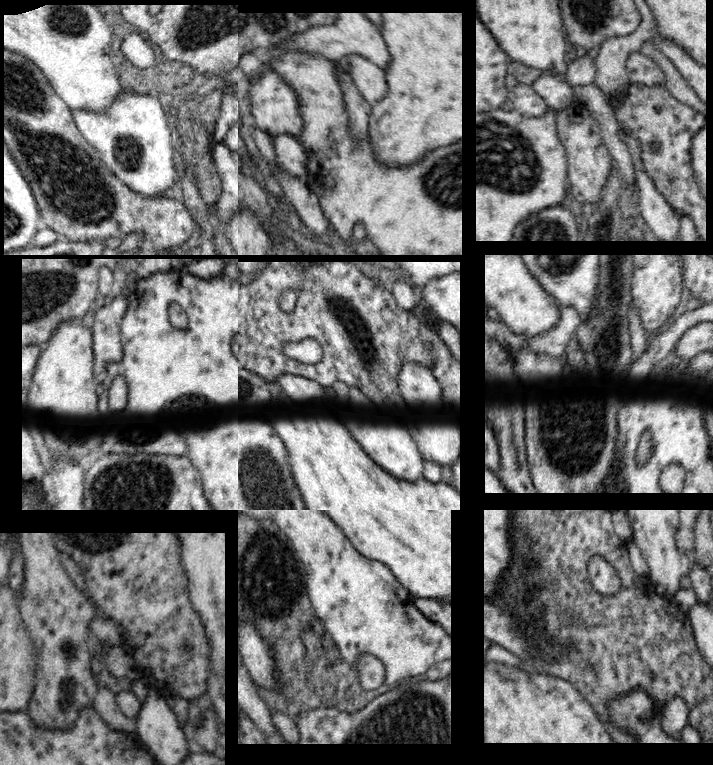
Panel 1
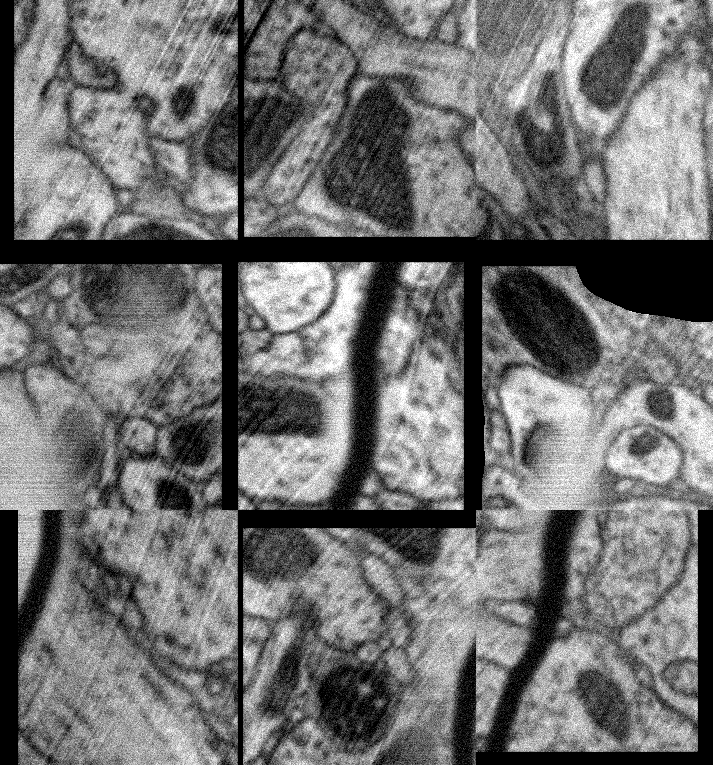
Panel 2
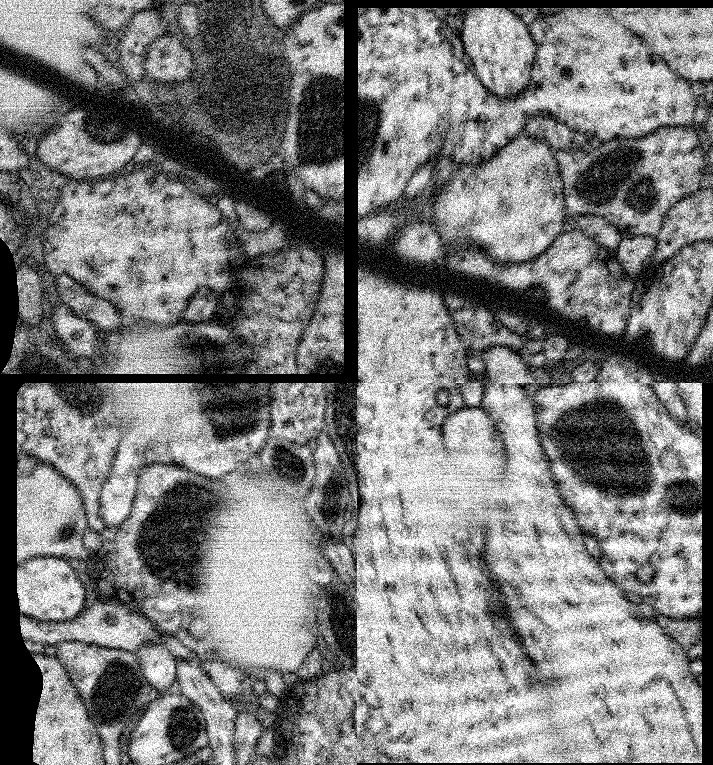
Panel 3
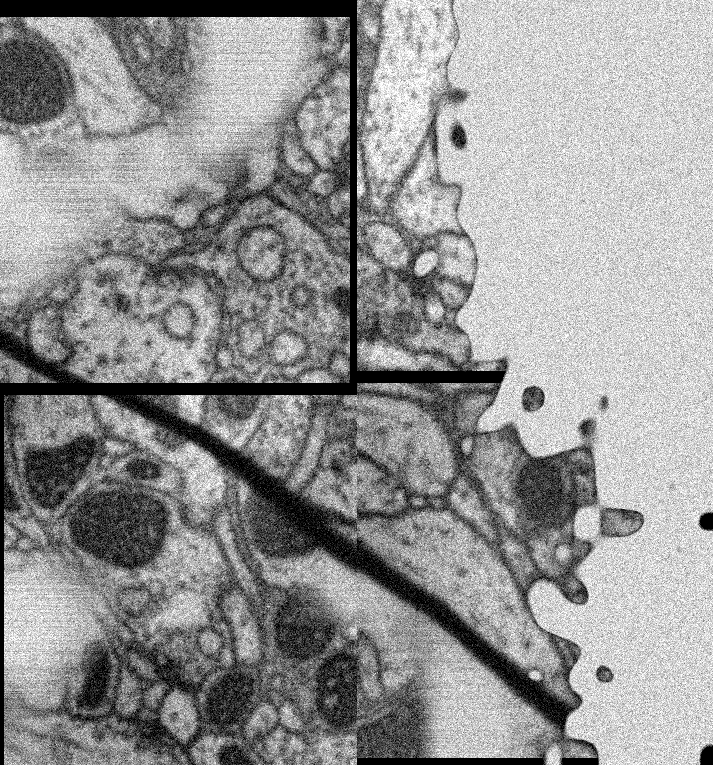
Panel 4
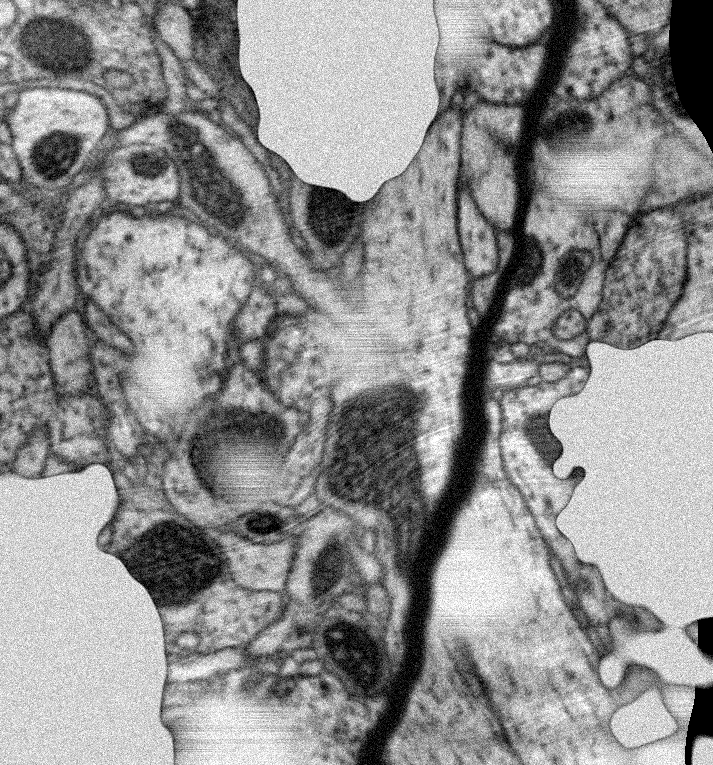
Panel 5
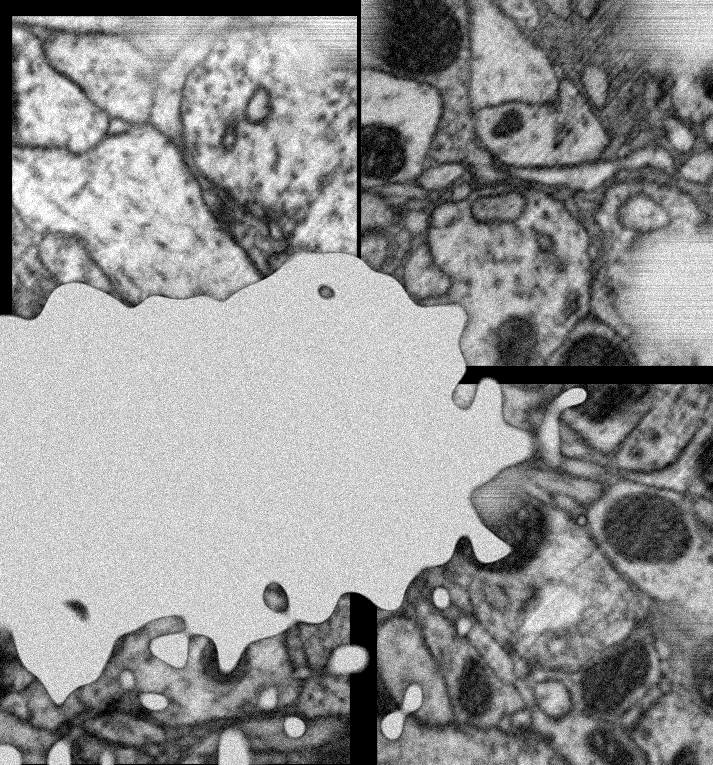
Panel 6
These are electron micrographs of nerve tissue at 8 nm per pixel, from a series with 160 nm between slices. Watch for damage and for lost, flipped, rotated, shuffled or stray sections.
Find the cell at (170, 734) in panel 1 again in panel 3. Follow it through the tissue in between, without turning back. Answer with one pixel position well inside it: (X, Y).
(159, 666)

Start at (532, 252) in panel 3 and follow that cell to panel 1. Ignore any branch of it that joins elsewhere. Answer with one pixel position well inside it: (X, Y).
(445, 218)

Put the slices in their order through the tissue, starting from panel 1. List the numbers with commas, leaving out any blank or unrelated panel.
1, 4, 6, 2, 5, 3

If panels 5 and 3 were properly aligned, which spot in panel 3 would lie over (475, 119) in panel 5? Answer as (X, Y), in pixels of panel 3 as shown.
(458, 169)

